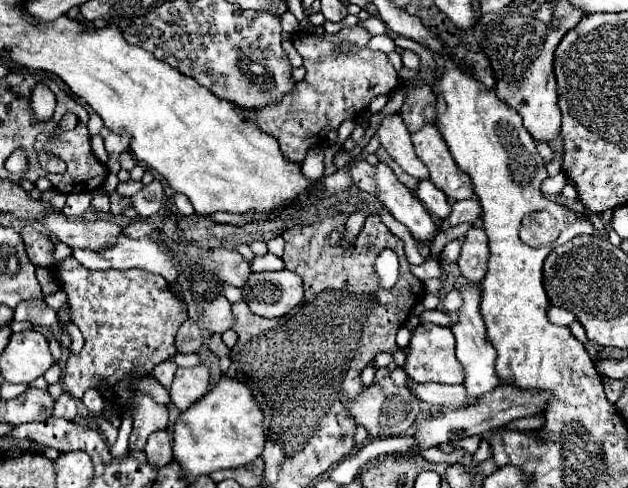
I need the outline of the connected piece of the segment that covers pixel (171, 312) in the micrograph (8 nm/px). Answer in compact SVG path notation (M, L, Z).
M23 226L21 236L27 256L35 266L45 266L49 270L55 268L59 286L69 294L73 322L85 338L83 350L79 354L71 354L67 360L61 384L77 400L81 400L87 388L95 388L113 408L121 412L133 406L133 432L129 438L129 450L141 452L145 448L147 436L167 426L167 408L157 404L147 392L139 390L135 380L153 378L153 368L177 354L175 334L187 320L185 300L175 296L165 278L159 274L149 274L145 270L125 270L121 272L119 280L119 270L93 272L73 258L67 258L63 264L55 264L53 242L47 234L33 226Z

